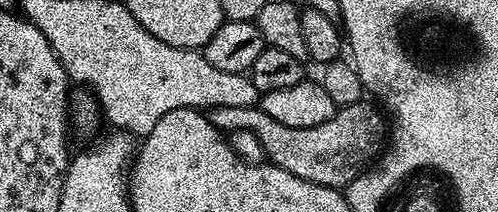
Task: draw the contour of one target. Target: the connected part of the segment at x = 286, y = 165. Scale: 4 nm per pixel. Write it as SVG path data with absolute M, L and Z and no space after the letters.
M368 101L352 102L351 105L340 107L334 111L331 120L311 128L292 128L280 124L259 106L234 108L217 105L207 110L205 115L208 122L222 133L230 134L240 129L253 132L270 165L283 168L300 179L341 190L364 170L373 160L372 156L376 157L383 146L387 122L384 113L372 101Z

